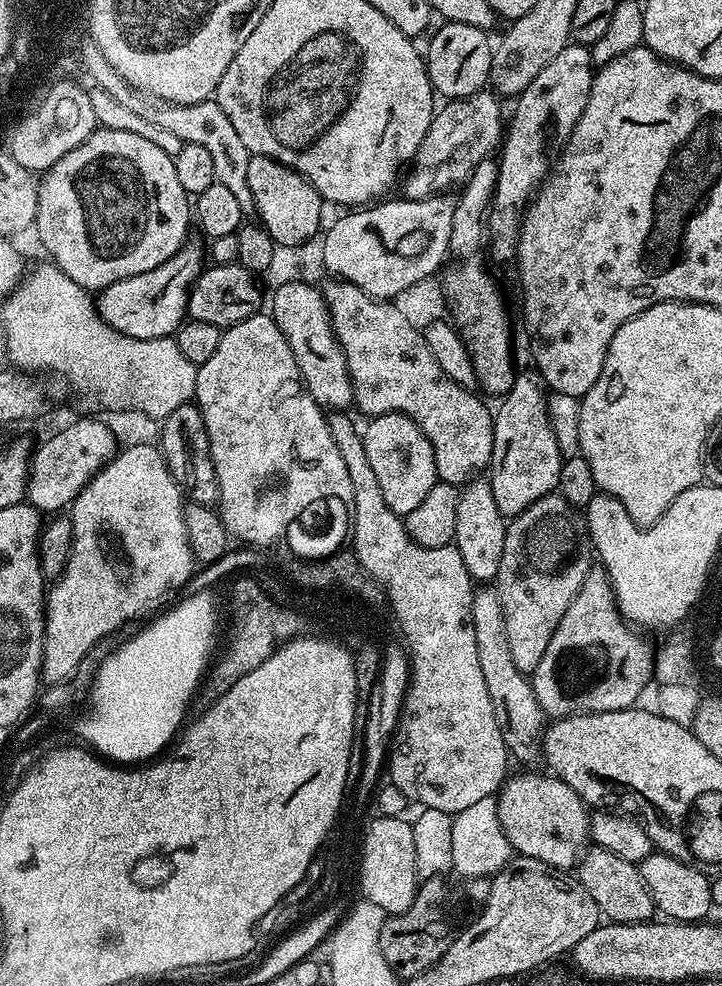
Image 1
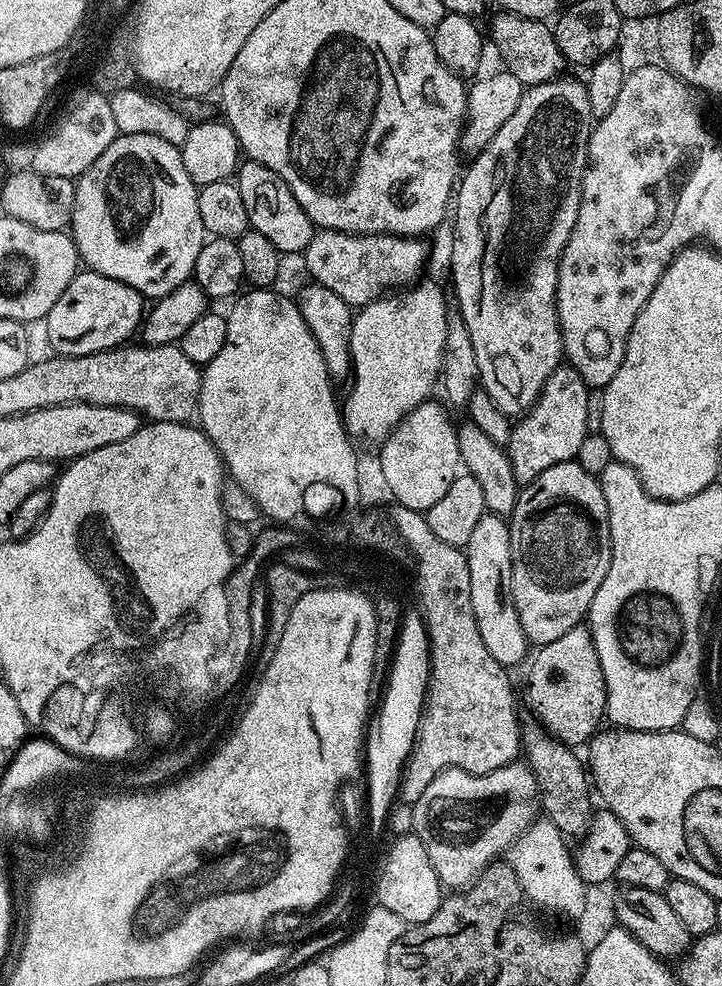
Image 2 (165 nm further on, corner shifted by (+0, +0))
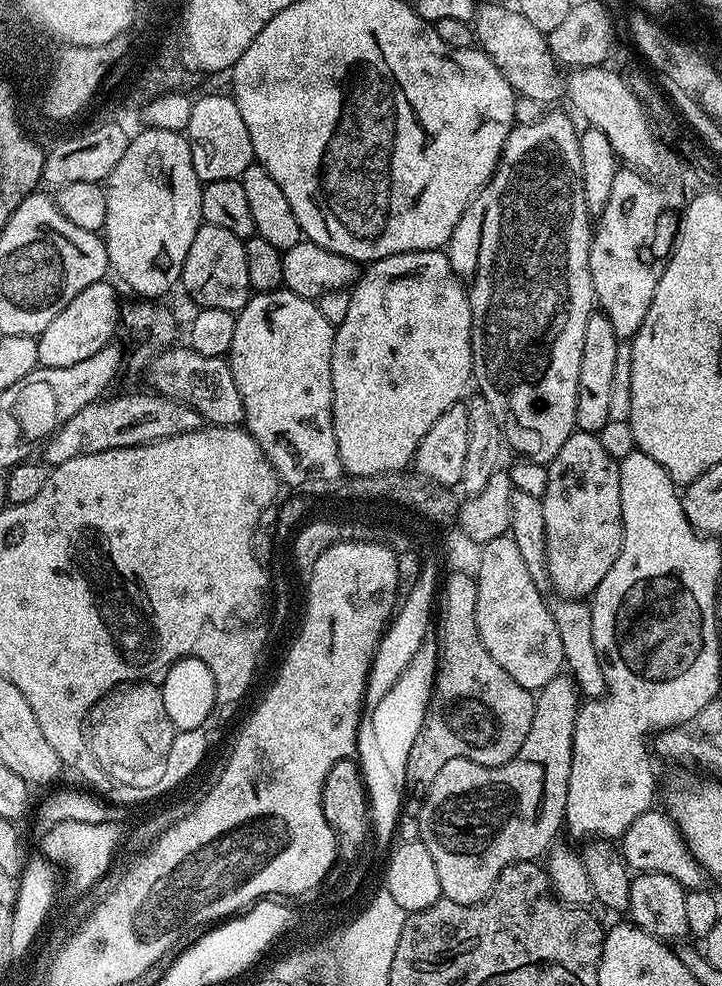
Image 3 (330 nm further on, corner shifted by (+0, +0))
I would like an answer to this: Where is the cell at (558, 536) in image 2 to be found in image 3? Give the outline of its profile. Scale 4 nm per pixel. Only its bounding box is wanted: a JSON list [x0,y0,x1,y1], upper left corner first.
[540,432,622,597]

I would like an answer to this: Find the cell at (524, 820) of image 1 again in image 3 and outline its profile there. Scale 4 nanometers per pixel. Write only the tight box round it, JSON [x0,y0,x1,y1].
[618,810,706,890]

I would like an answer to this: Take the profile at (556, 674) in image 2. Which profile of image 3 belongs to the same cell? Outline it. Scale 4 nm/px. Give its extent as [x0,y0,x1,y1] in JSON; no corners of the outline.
[419,675,582,904]

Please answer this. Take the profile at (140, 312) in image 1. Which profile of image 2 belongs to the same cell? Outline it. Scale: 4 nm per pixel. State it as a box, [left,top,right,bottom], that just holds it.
[42,270,146,356]

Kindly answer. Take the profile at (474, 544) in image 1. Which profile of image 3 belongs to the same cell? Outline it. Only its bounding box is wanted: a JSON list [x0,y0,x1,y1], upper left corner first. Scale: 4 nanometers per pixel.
[476,534,565,690]

